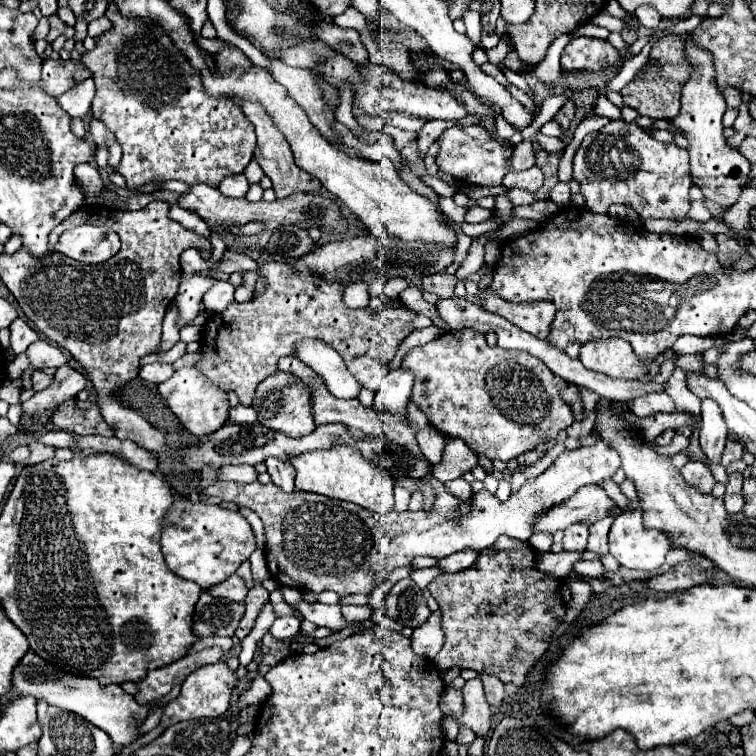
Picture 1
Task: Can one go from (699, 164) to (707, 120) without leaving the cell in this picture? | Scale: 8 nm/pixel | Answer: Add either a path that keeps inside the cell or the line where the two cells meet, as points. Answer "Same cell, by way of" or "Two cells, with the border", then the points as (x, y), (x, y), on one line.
Same cell, by way of (695, 162)

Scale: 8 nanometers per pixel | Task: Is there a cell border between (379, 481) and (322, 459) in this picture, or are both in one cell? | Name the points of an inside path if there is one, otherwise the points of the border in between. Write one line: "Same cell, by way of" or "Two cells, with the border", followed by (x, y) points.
Same cell, by way of (378, 476)

